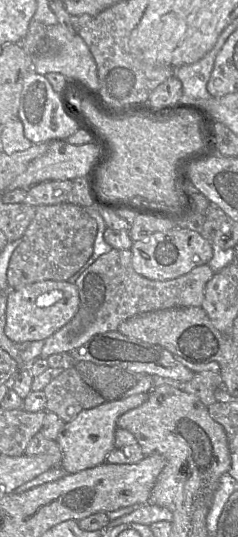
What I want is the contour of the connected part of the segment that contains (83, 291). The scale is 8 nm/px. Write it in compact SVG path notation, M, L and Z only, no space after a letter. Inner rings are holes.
M114 249L99 256L85 271L76 273L73 282L79 293L79 308L75 316L44 340L39 358L58 353L70 353L96 335L116 331L125 320L142 314L180 307L201 307L206 284L215 273L208 264L195 267L176 279L156 281L139 275L132 266L130 249Z

